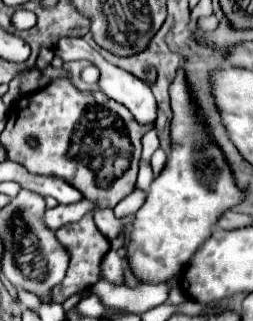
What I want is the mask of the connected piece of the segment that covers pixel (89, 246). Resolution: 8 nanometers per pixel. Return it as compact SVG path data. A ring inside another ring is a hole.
M94 213L84 215L80 221L72 223L72 225L64 225L56 231L56 239L64 245L64 249L70 253L70 265L66 271L66 277L62 279L62 283L58 283L50 295L52 301L56 303L64 303L70 295L80 293L84 289L90 289L92 285L96 285L102 279L102 261L106 257L106 253L110 251L110 243L108 239L98 231L96 223L94 223Z

